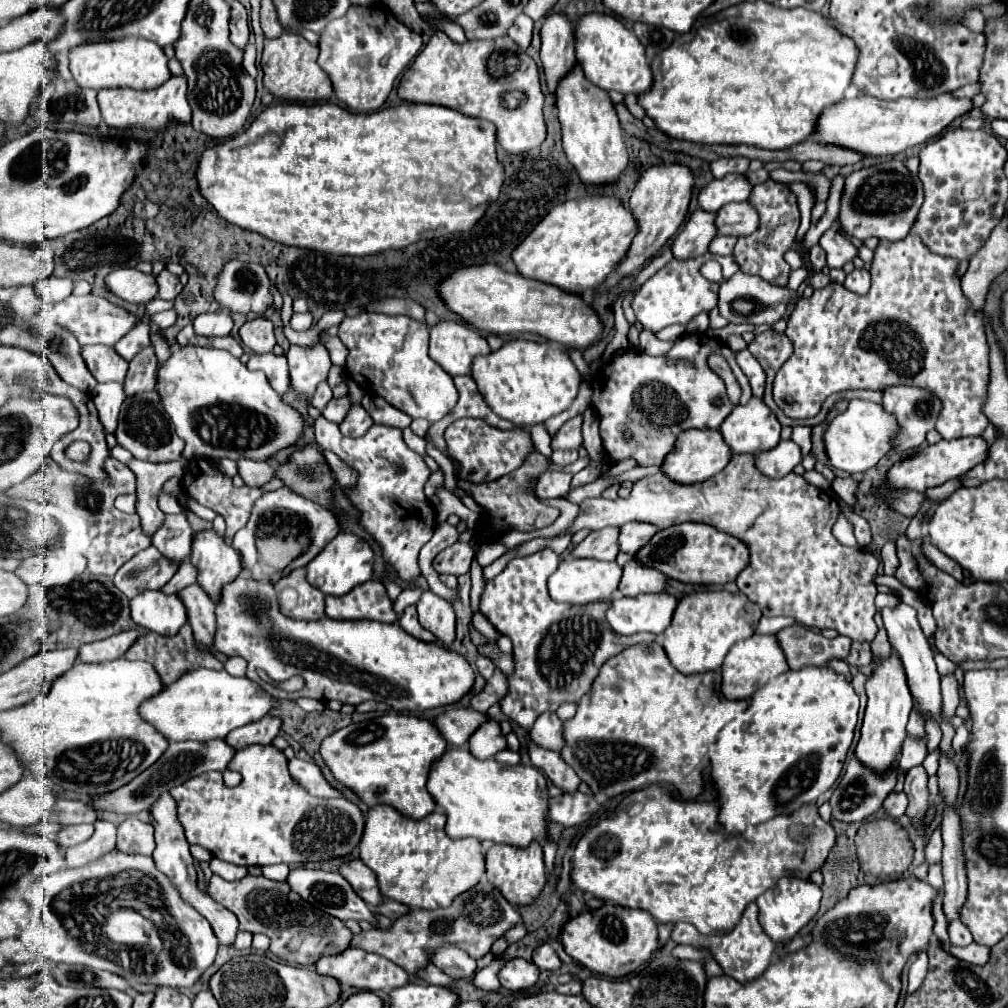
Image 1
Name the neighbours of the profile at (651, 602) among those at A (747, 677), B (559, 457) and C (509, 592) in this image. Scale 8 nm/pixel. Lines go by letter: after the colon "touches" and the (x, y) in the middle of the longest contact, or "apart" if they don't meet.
A: apart
B: apart
C: touches (625, 634)

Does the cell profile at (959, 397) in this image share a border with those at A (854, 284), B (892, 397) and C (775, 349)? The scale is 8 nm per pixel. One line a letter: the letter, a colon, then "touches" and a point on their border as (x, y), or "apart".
A: touches (855, 292)
B: touches (924, 388)
C: touches (773, 382)

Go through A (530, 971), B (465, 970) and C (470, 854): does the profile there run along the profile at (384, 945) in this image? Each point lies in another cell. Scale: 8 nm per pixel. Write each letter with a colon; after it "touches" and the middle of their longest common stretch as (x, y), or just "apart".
A: apart
B: touches (451, 947)
C: touches (452, 901)

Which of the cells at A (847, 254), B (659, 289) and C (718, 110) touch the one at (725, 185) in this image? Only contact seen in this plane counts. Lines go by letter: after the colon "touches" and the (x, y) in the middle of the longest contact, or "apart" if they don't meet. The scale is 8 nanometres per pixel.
A: apart
B: apart
C: apart

